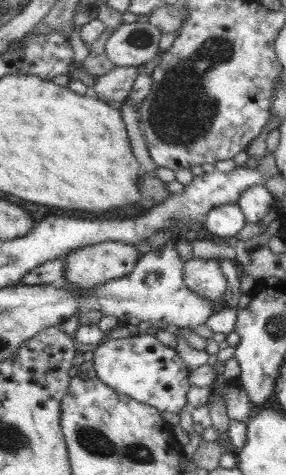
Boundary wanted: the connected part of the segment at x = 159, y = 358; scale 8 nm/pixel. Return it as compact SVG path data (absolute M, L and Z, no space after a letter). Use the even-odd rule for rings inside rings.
M139 334L101 343L93 354L96 377L104 385L160 412L181 413L190 389L189 369L175 348L165 346L152 334Z

